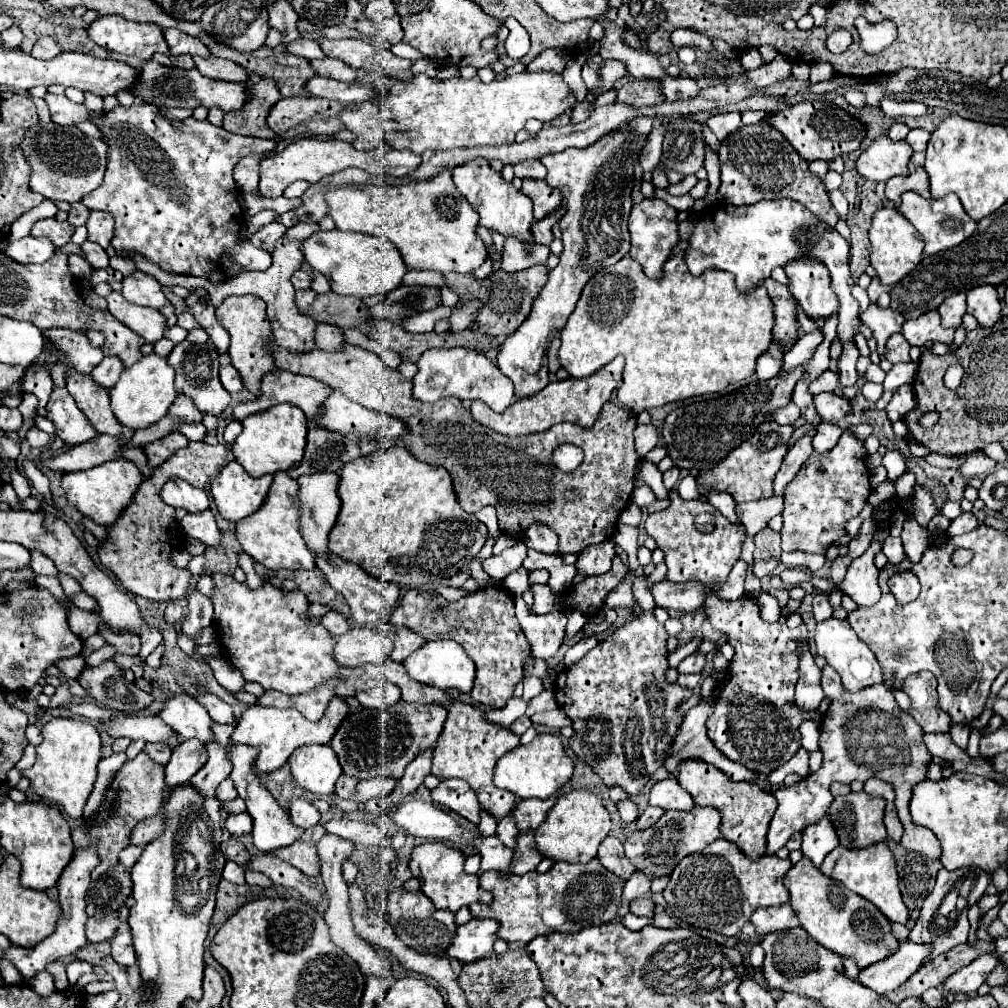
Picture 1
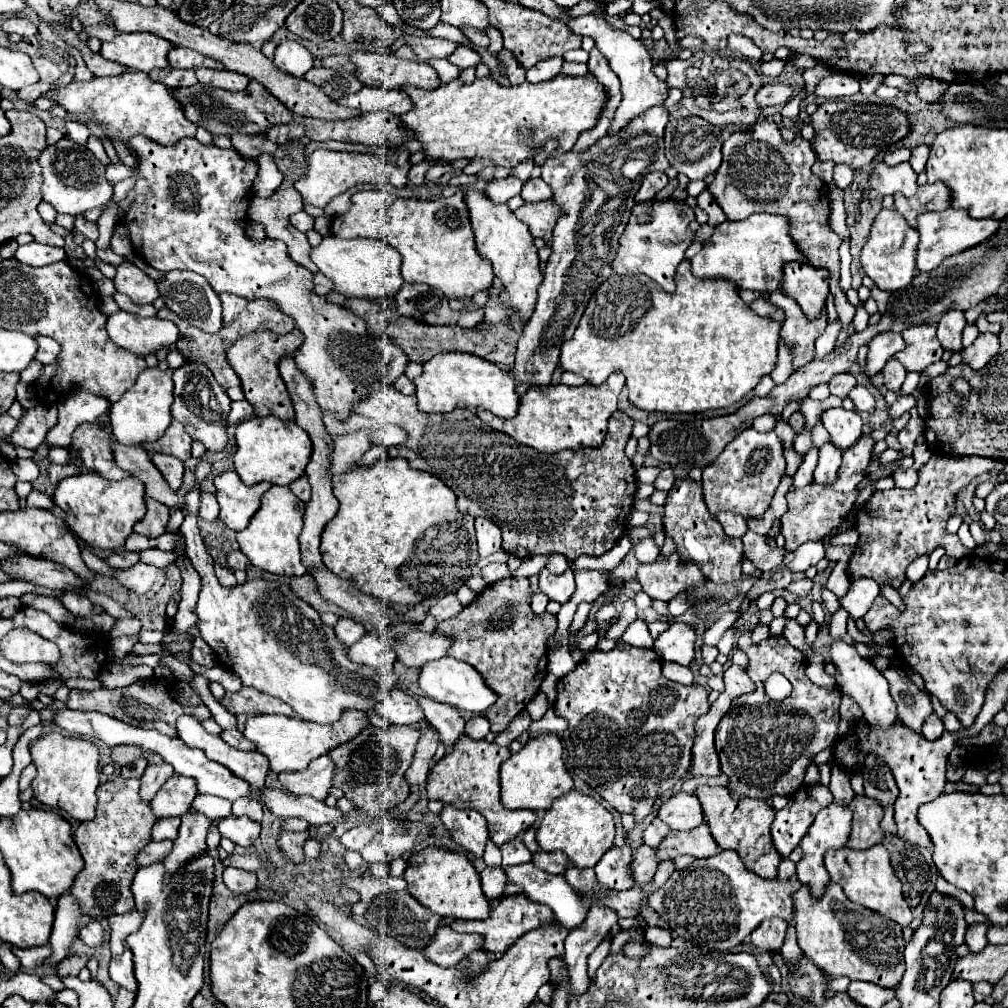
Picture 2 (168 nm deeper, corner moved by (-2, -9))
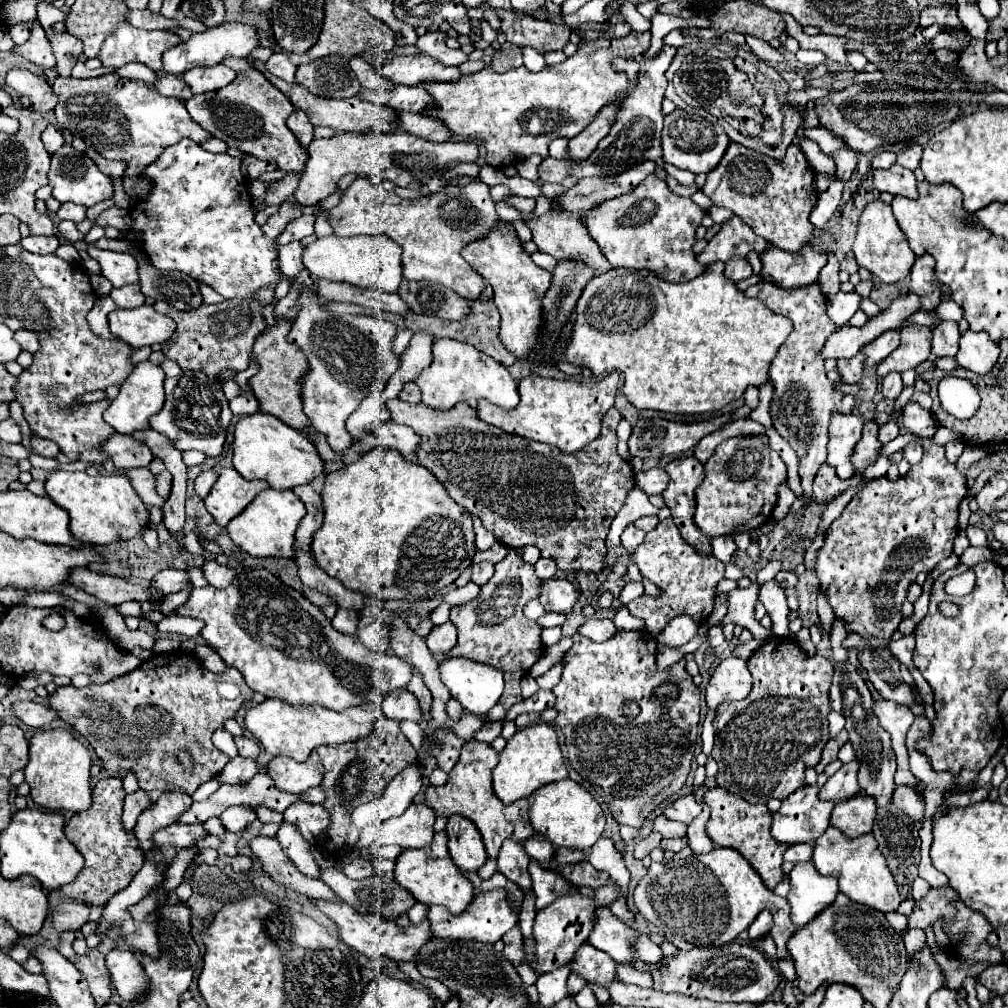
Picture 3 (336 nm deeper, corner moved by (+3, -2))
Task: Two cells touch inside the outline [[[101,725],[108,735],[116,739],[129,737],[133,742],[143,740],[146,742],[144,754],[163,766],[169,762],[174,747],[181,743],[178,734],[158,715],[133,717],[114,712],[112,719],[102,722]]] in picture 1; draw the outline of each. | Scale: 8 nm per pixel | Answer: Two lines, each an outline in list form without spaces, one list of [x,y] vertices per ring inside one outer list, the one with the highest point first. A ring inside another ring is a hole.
[[[112,714],[112,719],[102,722],[101,725],[108,735],[119,739],[129,737],[133,740],[143,740],[144,742],[162,742],[168,744],[173,749],[181,743],[180,737],[171,730],[169,725],[155,716],[126,716],[125,714]]]
[[[146,742],[144,754],[147,754],[151,760],[165,765],[169,762],[173,748],[162,742]]]

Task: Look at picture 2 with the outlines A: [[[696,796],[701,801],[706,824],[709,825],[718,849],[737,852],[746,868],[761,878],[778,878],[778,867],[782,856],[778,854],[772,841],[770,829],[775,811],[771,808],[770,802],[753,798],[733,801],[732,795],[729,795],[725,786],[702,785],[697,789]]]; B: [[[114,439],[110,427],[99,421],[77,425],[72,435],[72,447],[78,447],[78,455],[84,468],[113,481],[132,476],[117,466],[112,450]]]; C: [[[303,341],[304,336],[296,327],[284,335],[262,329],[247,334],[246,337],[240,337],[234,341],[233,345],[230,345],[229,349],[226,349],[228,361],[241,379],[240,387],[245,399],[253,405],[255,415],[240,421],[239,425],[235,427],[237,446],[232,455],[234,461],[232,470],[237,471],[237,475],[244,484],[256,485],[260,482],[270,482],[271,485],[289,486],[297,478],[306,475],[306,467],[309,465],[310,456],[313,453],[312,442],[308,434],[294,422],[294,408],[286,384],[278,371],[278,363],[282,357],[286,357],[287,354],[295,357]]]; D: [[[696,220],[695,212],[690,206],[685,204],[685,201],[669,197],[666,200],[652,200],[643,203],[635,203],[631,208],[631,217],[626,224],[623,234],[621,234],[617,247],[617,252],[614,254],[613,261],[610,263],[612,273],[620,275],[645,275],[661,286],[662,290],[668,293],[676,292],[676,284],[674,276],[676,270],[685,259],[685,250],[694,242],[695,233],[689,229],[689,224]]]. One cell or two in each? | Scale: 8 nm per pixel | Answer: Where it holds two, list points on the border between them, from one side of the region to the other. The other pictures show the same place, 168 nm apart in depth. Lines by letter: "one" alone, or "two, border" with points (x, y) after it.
A: one
B: one
C: two, border (255, 416), (274, 415), (282, 419), (293, 420)
D: one

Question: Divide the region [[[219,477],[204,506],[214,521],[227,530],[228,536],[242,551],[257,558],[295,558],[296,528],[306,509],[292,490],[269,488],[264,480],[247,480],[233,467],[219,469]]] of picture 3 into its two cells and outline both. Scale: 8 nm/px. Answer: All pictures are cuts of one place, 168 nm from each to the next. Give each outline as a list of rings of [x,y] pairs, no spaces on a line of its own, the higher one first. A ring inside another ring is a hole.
[[[233,467],[219,469],[219,477],[206,499],[203,499],[204,506],[209,515],[214,517],[214,521],[226,528],[229,521],[234,519],[239,513],[244,512],[244,509],[251,505],[251,501],[255,499],[256,495],[260,494],[262,490],[269,488],[269,483],[264,480],[247,480],[240,476],[238,471]]]
[[[267,488],[256,495],[244,512],[226,526],[227,534],[242,551],[257,558],[295,558],[296,528],[306,515],[302,500],[292,490]]]

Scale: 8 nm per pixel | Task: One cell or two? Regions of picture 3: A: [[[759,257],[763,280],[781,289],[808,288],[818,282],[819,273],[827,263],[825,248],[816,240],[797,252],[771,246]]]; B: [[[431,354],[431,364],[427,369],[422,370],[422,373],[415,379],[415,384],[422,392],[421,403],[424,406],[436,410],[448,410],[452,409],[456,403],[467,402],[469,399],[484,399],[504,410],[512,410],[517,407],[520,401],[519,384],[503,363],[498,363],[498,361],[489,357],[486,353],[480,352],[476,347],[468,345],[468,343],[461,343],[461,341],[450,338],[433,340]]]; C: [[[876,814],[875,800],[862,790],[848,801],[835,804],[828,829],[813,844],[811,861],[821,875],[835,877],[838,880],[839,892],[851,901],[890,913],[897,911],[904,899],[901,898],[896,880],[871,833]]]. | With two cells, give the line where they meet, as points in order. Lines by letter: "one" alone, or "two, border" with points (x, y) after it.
A: one
B: one
C: two, border (829, 826), (834, 826), (847, 837), (855, 837), (870, 832)

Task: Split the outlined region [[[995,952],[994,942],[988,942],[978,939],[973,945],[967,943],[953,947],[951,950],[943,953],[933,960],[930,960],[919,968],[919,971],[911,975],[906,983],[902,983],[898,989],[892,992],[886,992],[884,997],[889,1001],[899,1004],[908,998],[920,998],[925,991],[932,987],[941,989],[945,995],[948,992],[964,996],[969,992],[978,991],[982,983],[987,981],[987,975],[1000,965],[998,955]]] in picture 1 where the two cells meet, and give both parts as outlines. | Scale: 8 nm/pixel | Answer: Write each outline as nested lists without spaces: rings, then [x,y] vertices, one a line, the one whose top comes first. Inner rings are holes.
[[[978,939],[973,945],[967,943],[953,947],[933,960],[930,960],[919,968],[919,971],[911,975],[906,983],[902,983],[898,989],[886,992],[884,997],[889,1001],[899,1004],[908,998],[920,998],[925,991],[932,987],[941,989],[945,981],[978,958],[979,955],[995,952],[994,942]]]
[[[994,952],[979,955],[969,965],[953,973],[941,988],[945,995],[948,992],[964,996],[969,992],[978,991],[982,983],[987,981],[987,975],[1000,965],[998,955]]]

